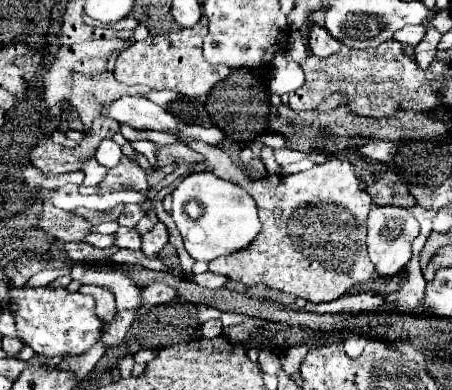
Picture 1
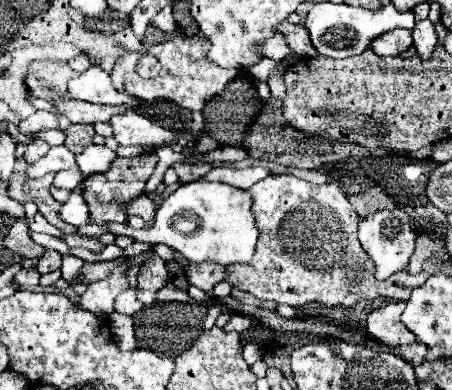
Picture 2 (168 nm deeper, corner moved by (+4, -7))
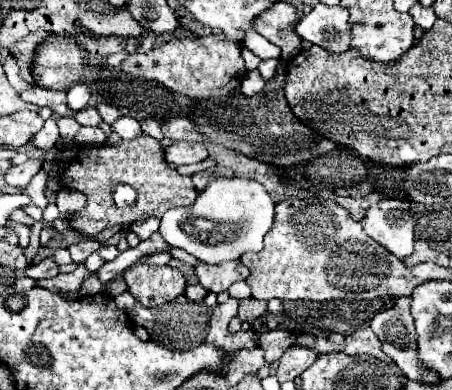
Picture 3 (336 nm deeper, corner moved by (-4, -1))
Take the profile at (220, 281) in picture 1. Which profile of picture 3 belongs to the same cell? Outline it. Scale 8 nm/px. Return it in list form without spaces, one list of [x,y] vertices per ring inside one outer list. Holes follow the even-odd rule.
[[[236,281],[228,287],[228,293],[230,297],[236,297],[236,299],[246,299],[250,297],[250,289],[248,289],[248,283],[246,281]]]

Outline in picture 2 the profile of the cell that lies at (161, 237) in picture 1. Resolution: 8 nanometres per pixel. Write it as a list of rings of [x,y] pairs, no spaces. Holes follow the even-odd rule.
[[[154,257],[150,263],[142,265],[142,269],[138,271],[138,301],[142,301],[144,305],[152,305],[156,301],[156,291],[160,291],[168,281],[170,275],[166,271],[166,265],[160,257]]]

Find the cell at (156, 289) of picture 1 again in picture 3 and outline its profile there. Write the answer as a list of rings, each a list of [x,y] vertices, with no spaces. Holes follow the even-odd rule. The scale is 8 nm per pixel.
[[[194,283],[194,285],[186,285],[186,289],[184,289],[184,295],[186,295],[186,299],[190,299],[190,301],[202,301],[204,297],[206,297],[206,289],[200,285],[200,283]]]

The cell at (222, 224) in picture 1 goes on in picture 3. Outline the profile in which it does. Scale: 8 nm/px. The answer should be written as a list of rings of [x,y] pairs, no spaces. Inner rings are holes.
[[[216,177],[210,185],[198,193],[196,201],[190,207],[172,207],[164,213],[160,223],[160,233],[168,245],[180,247],[194,255],[200,261],[208,263],[222,263],[228,259],[240,259],[248,251],[260,251],[262,239],[268,233],[274,221],[274,201],[270,193],[258,181],[244,179],[244,177]]]

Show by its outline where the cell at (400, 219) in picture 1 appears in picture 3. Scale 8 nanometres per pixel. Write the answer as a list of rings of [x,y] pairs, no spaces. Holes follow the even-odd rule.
[[[382,199],[372,205],[362,219],[364,231],[386,247],[398,259],[412,255],[414,251],[414,221],[410,203],[400,199],[400,205],[390,207],[390,199]]]

